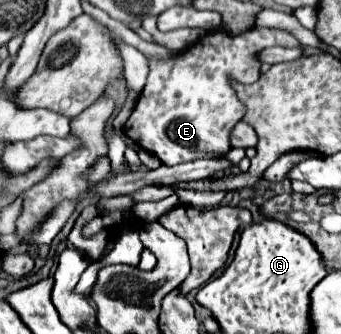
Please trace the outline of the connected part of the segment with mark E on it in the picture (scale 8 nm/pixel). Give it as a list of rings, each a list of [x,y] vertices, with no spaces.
[[[253,26],[235,38],[219,30],[219,32],[205,34],[195,46],[191,46],[185,52],[179,52],[177,56],[171,56],[165,60],[149,60],[149,68],[151,68],[149,82],[145,84],[135,110],[131,112],[129,120],[123,126],[127,138],[131,138],[141,148],[155,154],[167,166],[175,166],[175,164],[191,162],[199,158],[217,158],[229,152],[231,150],[229,134],[233,126],[243,118],[243,104],[239,102],[231,86],[231,80],[255,82],[259,78],[259,66],[261,66],[261,62],[257,60],[257,54],[259,50],[269,46],[293,48],[293,46],[299,46],[299,40],[293,34],[279,28]]]

